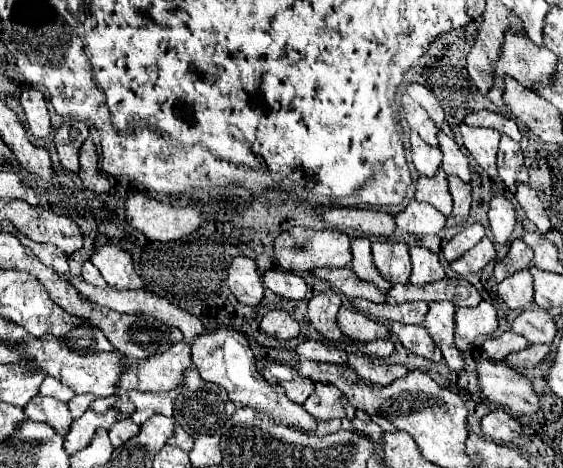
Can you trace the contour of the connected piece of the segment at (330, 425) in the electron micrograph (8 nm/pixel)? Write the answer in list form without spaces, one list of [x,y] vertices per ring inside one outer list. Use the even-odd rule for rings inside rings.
[[[333,419],[333,421],[317,421],[317,427],[313,431],[305,431],[301,427],[291,427],[291,429],[297,429],[301,433],[307,433],[307,435],[329,435],[329,433],[335,433],[341,429],[341,421],[339,419]]]

